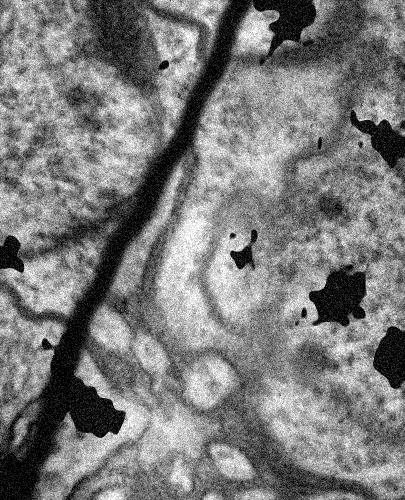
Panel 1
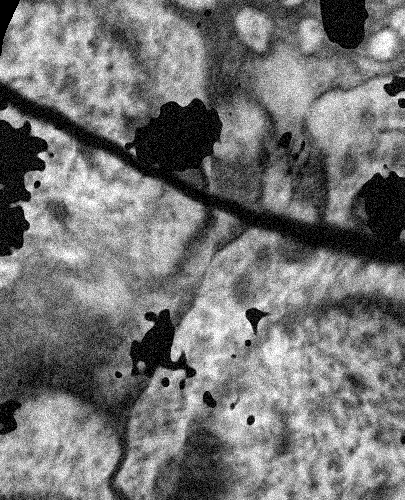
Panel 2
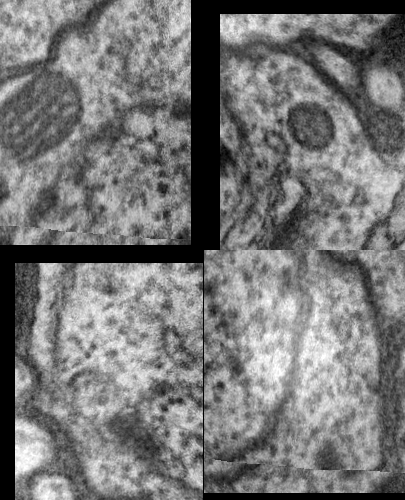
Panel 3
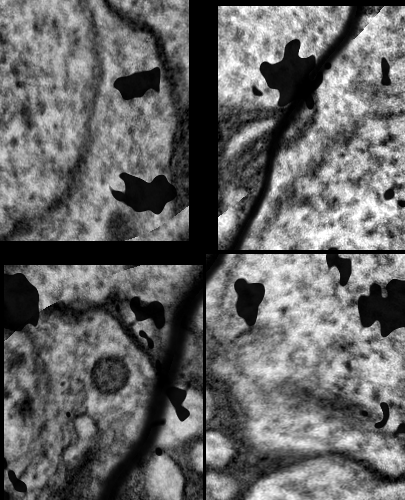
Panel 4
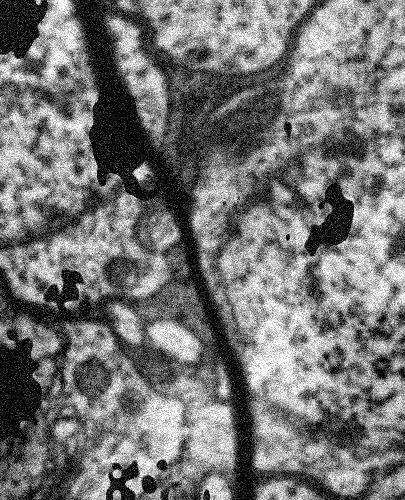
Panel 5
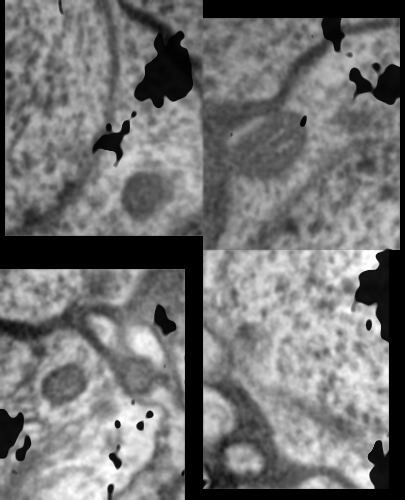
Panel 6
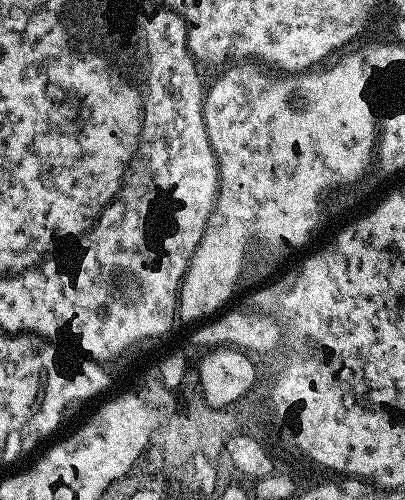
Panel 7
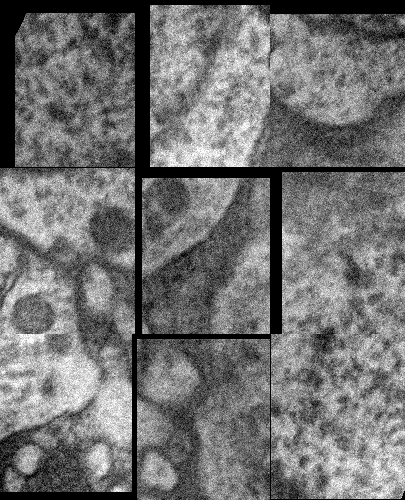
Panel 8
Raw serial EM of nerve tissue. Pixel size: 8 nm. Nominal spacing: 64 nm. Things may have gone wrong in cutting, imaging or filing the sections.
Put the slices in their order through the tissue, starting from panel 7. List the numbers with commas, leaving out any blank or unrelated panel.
7, 1, 2, 8, 5, 6, 4, 3

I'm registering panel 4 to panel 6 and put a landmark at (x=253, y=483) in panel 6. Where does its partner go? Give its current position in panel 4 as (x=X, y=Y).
(x=223, y=469)

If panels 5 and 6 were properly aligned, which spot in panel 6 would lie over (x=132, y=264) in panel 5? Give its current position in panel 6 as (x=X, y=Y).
(x=111, y=274)

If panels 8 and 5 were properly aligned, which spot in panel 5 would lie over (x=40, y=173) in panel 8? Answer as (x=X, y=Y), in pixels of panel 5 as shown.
(x=50, y=241)

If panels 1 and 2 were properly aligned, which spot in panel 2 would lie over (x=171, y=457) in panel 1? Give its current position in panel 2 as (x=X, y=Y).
(x=305, y=58)

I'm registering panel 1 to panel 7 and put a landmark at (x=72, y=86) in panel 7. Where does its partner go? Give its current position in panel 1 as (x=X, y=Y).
(x=87, y=88)

